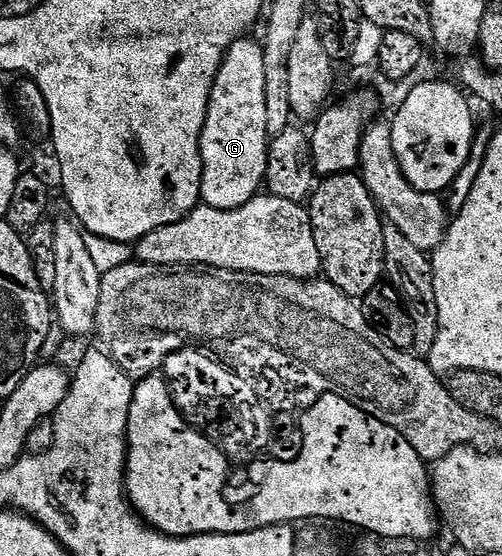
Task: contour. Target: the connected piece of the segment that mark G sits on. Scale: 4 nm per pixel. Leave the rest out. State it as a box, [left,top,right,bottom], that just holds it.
[199,39,269,211]

